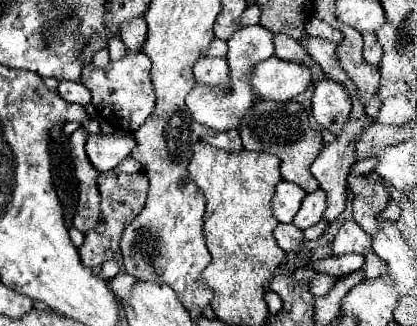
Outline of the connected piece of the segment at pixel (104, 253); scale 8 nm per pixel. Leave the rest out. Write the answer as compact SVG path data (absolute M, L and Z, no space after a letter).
M100 173L98 175L98 189L100 189L100 221L96 223L96 229L90 229L86 233L84 245L78 249L82 263L86 267L100 267L104 261L112 259L118 251L120 237L128 223L134 221L134 217L144 209L146 205L146 191L148 191L148 179L144 173L128 175L128 173Z

